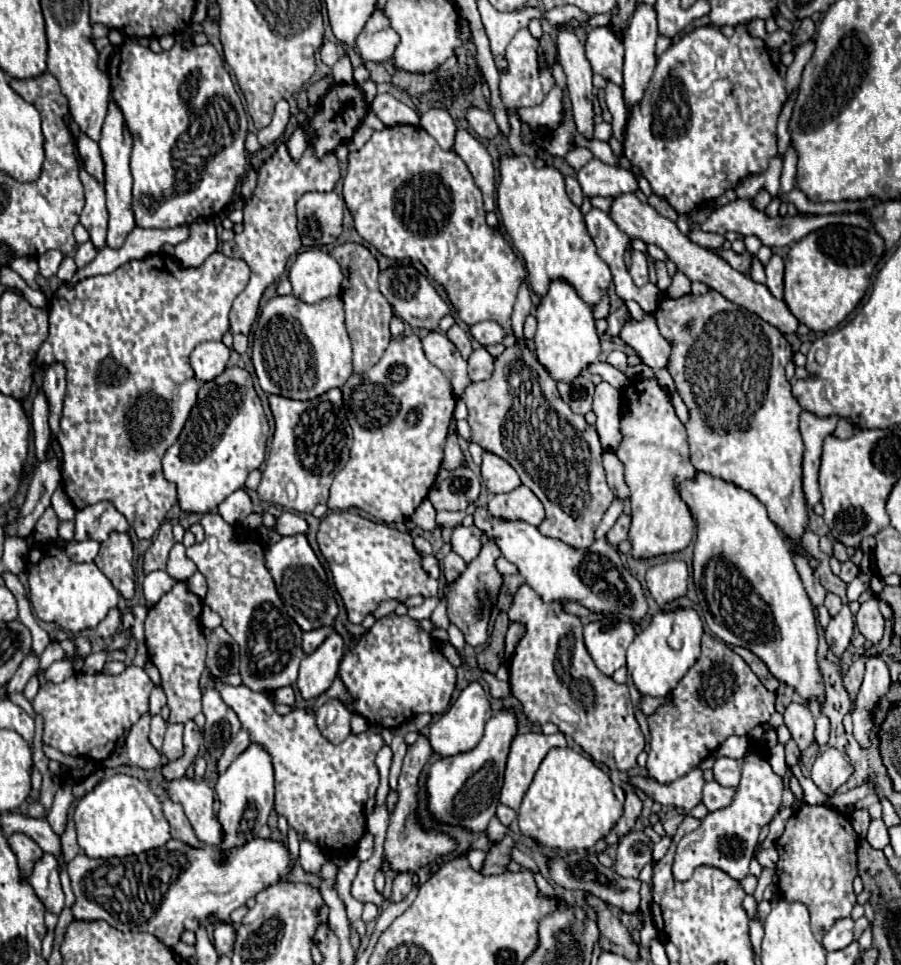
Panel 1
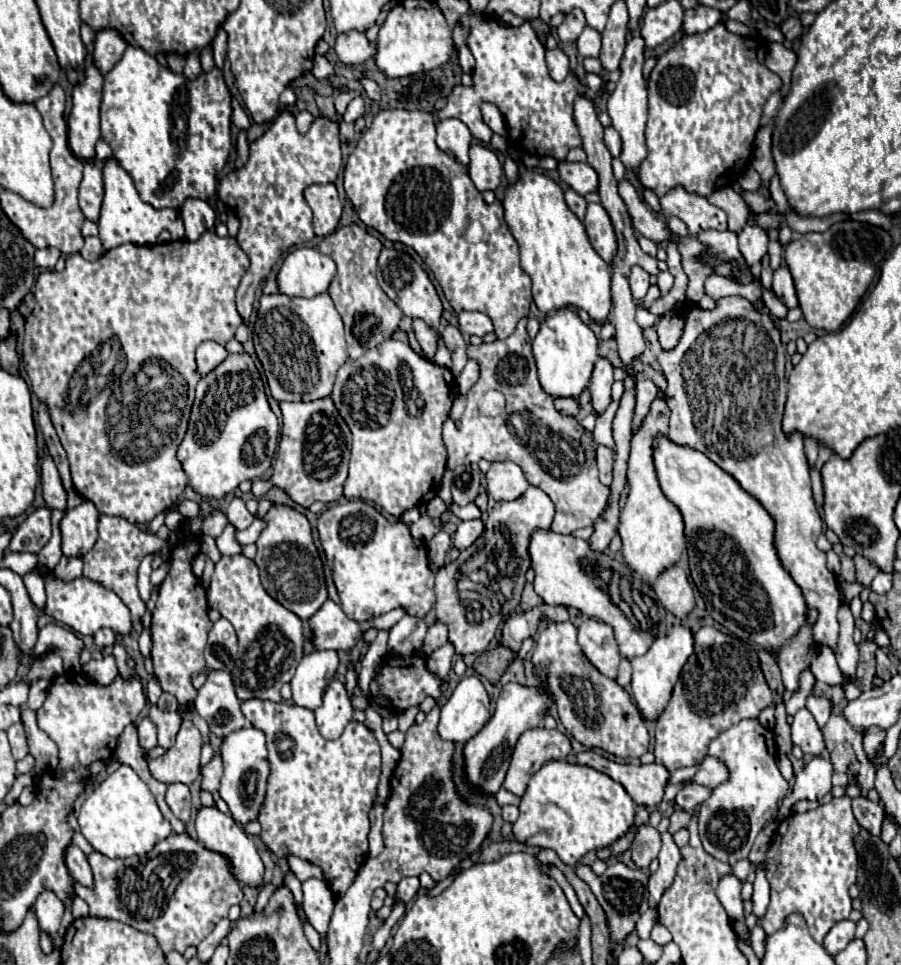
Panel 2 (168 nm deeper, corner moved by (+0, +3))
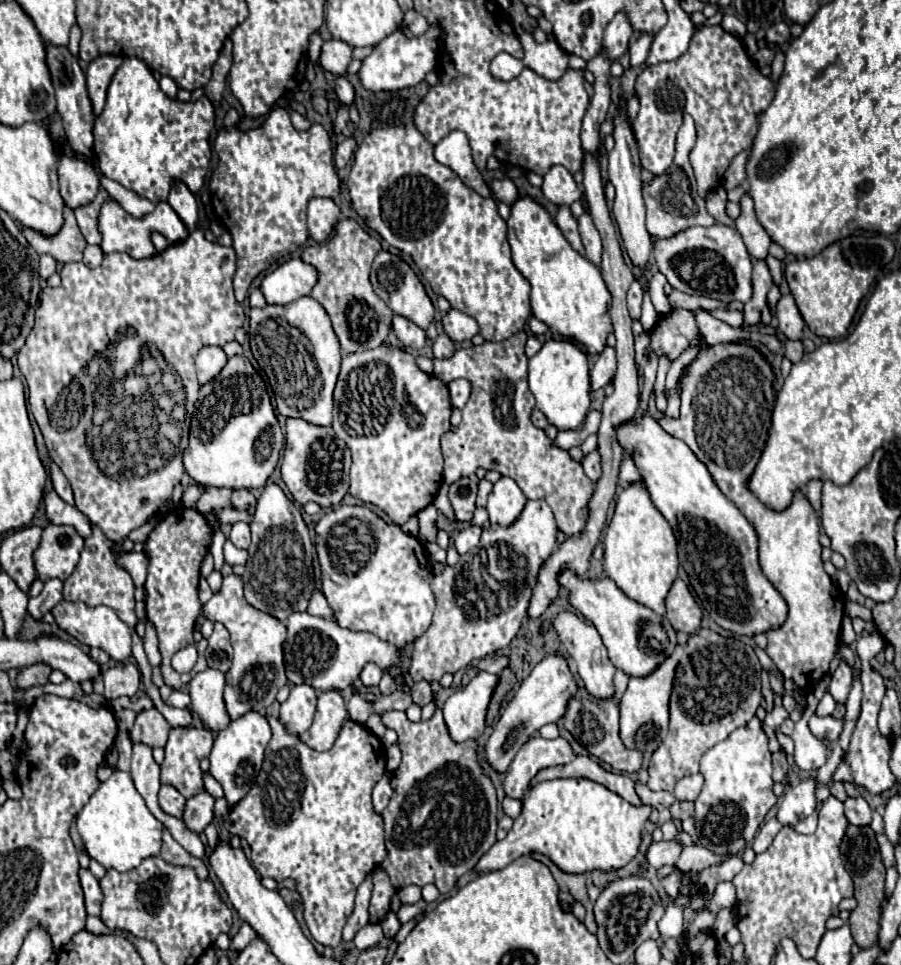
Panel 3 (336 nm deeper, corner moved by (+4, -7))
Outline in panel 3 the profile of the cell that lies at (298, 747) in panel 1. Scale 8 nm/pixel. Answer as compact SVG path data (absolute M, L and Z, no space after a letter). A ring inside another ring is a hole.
M267 718L273 738L265 750L263 768L255 786L251 786L251 792L231 808L225 828L229 834L247 840L251 846L251 864L261 876L269 876L275 882L285 878L295 880L295 890L301 896L303 916L311 936L323 946L337 948L343 942L341 930L353 912L357 886L387 858L383 818L371 804L371 790L385 774L383 742L369 732L367 726L347 720L339 730L333 748L317 752L301 742L299 736L287 734L277 718Z

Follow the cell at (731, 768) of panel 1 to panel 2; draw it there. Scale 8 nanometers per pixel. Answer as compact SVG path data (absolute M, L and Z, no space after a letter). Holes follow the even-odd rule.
M707 756L701 762L701 768L697 770L697 774L693 776L693 782L715 788L715 786L727 782L727 766L723 766L723 762L719 762L719 758Z

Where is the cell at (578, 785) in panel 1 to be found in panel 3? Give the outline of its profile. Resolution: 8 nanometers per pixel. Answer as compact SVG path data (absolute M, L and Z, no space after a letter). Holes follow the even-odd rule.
M567 778L539 782L523 798L523 810L505 840L495 842L475 864L473 872L483 874L505 868L515 858L531 852L549 856L563 872L585 874L593 870L619 870L637 854L641 832L652 809L649 805L627 804L627 800L593 780Z

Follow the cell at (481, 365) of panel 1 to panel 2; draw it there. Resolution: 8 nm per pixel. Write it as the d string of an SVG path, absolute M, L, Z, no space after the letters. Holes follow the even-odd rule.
M471 358L467 364L465 364L465 368L463 368L463 372L461 372L461 376L459 376L459 380L457 380L457 386L459 386L459 392L461 394L465 394L475 382L479 380L479 364Z

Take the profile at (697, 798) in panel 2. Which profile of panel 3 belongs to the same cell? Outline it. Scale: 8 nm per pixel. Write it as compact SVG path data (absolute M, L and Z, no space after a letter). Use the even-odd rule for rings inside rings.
M639 782L635 784L635 792L639 792L639 798L643 800L643 804L649 804L657 810L665 810L677 802L671 792L653 792L645 784L639 784Z

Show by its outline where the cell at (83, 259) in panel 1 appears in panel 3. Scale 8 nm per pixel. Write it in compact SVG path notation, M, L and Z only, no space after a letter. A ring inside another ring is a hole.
M87 246L83 252L83 264L89 268L97 268L103 260L103 250L101 246Z

